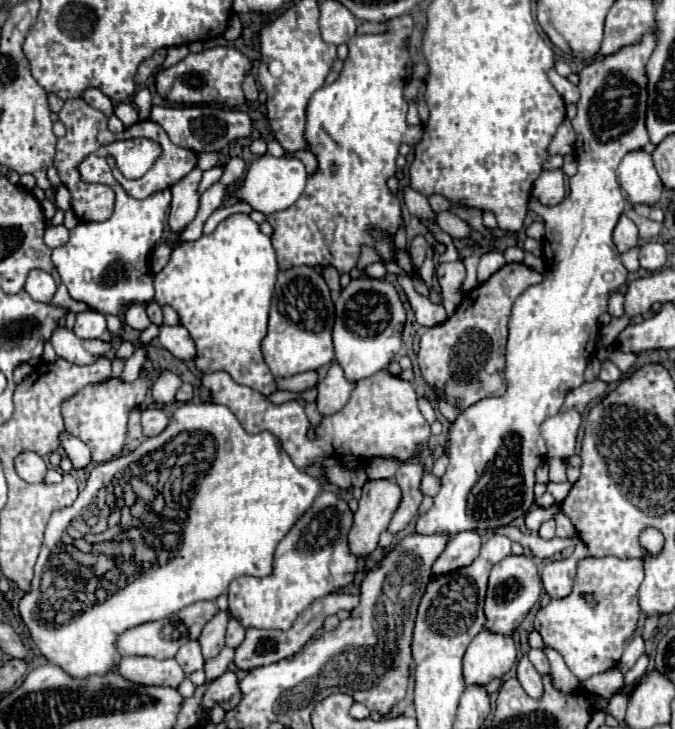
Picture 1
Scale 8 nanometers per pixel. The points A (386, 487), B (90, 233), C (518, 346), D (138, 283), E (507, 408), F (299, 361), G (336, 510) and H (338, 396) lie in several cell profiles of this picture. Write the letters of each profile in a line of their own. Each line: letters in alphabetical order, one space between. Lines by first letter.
A
B D
C E
F
G
H

